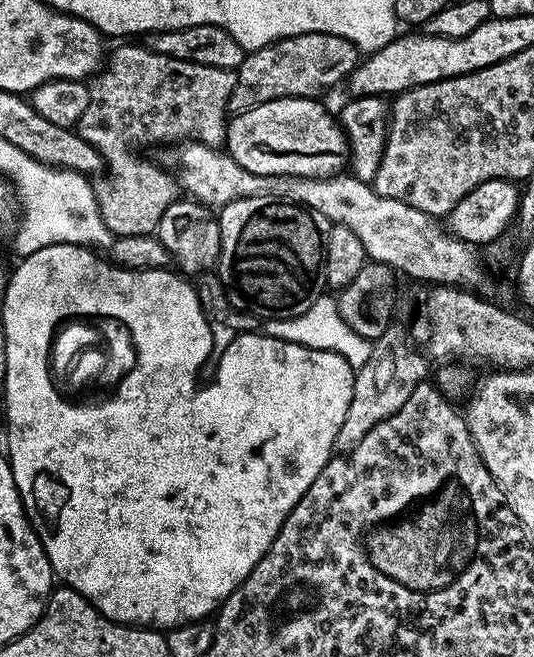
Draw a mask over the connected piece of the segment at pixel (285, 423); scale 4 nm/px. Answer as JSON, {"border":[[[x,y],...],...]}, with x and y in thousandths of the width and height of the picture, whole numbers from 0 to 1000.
{"border":[[[103,371],[43,391],[37,403],[21,409],[15,434],[4,446],[4,498],[11,502],[15,522],[11,575],[4,580],[7,630],[15,635],[11,693],[26,721],[36,766],[45,769],[62,811],[75,817],[75,833],[103,881],[107,877],[114,890],[154,904],[189,935],[213,947],[313,959],[331,950],[395,939],[468,874],[468,868],[476,868],[498,837],[506,837],[543,776],[558,770],[566,752],[581,746],[588,728],[603,721],[622,699],[633,654],[640,654],[640,639],[648,636],[648,624],[655,624],[667,575],[648,545],[633,539],[506,514],[476,504],[436,516],[442,519],[412,542],[404,584],[373,591],[367,571],[397,536],[399,495],[375,463],[375,447],[361,428],[358,432],[352,428],[358,425],[315,408],[223,408],[187,390],[193,388],[170,377],[152,377],[148,371]]]}

